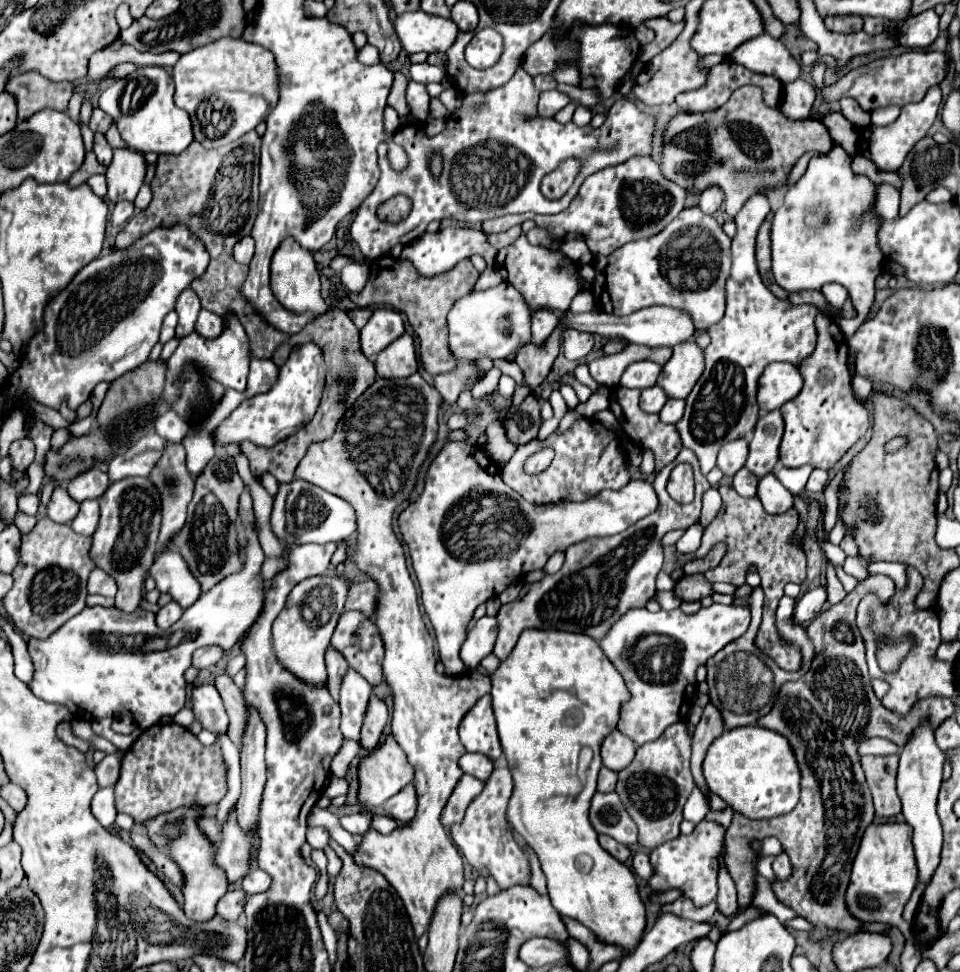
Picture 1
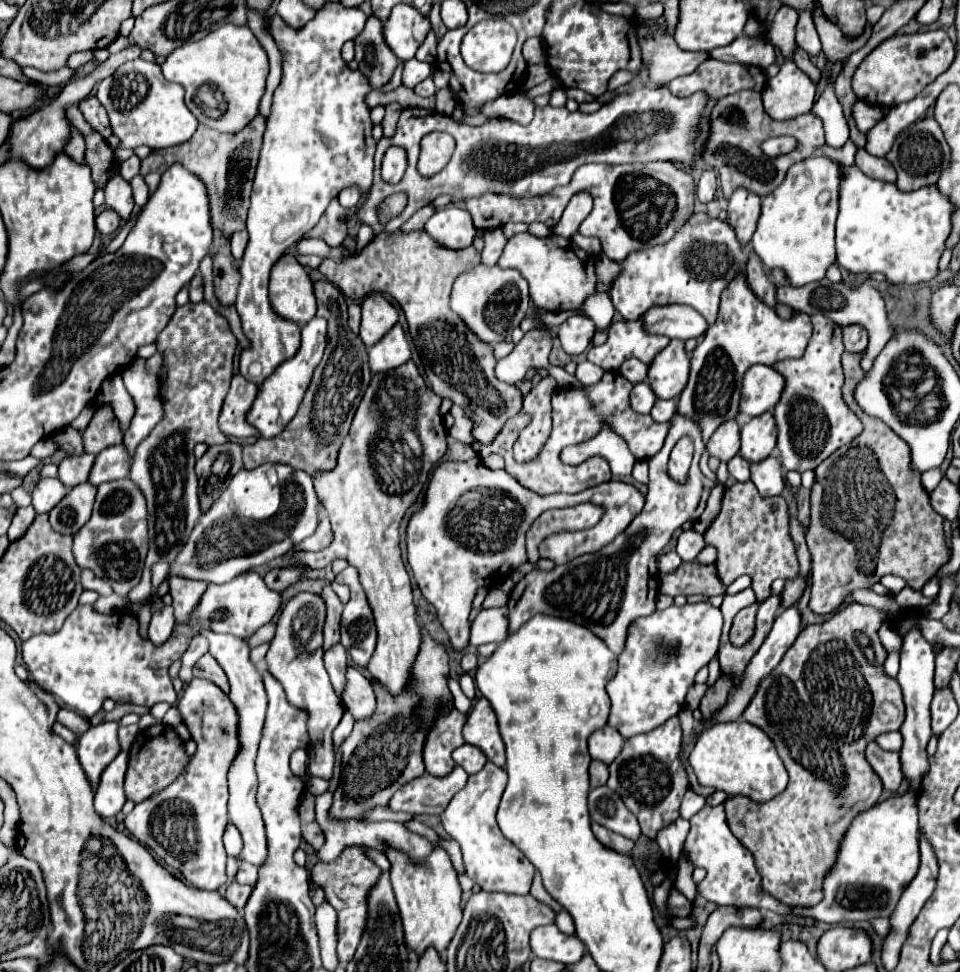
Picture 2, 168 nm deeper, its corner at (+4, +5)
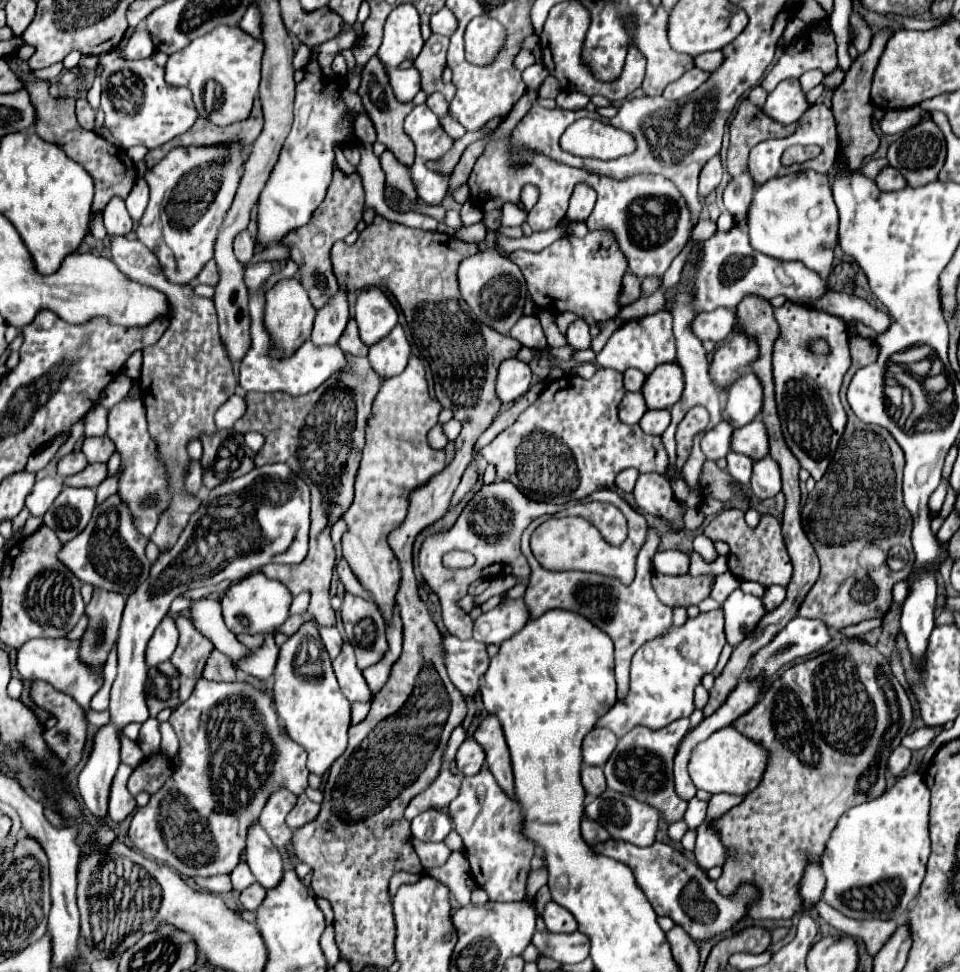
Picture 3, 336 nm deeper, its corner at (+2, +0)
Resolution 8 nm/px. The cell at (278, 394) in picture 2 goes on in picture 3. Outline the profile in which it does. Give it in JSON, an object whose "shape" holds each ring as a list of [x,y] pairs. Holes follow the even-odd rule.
{"shape":[[[338,289],[328,303],[318,309],[314,329],[312,329],[312,343],[314,345],[326,345],[326,343],[338,343],[346,323],[350,321],[348,315],[348,291]]]}

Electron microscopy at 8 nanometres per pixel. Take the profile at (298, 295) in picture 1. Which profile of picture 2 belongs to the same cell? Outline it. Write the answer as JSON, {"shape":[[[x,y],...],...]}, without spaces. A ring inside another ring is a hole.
{"shape":[[[284,254],[272,266],[270,304],[276,314],[306,324],[316,316],[314,282],[296,254]]]}

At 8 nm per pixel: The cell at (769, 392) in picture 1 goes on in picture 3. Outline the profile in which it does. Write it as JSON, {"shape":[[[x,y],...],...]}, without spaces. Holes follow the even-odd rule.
{"shape":[[[750,371],[742,375],[730,389],[726,407],[722,411],[722,419],[732,427],[744,427],[750,423],[758,413],[762,411],[762,385],[758,383],[758,377]]]}

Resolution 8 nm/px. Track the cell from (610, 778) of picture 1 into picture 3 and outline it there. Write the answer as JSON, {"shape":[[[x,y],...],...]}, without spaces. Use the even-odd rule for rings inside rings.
{"shape":[[[582,767],[580,779],[582,779],[582,787],[588,795],[598,797],[606,789],[606,779],[604,779],[602,767]]]}

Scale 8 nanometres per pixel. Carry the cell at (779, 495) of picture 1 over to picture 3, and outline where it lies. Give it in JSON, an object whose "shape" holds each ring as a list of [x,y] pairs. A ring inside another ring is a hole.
{"shape":[[[768,455],[758,459],[754,463],[754,469],[752,469],[750,487],[752,487],[752,493],[758,499],[774,497],[780,491],[780,469],[778,469],[778,463],[774,463],[774,459],[770,459]]]}

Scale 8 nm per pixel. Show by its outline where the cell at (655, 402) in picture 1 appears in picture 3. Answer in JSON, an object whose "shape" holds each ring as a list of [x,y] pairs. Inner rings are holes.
{"shape":[[[626,393],[622,403],[618,405],[618,419],[626,425],[638,423],[638,419],[646,413],[646,403],[642,399],[642,393]]]}

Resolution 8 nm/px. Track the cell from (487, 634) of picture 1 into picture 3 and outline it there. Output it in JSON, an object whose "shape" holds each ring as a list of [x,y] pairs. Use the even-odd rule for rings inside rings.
{"shape":[[[504,597],[498,607],[482,613],[474,621],[474,639],[482,643],[500,645],[516,631],[520,631],[528,619],[530,619],[530,613],[522,597],[520,599]]]}

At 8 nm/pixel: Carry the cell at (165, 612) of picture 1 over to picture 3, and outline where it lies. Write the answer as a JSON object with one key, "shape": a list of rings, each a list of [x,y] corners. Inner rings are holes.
{"shape":[[[166,617],[156,633],[152,635],[152,639],[148,641],[148,649],[146,649],[146,665],[150,669],[156,669],[160,663],[168,661],[176,649],[178,643],[178,629],[174,625],[172,617]]]}

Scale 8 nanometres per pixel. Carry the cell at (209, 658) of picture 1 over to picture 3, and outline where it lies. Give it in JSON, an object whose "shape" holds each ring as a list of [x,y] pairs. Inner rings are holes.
{"shape":[[[188,615],[176,617],[176,627],[180,631],[178,647],[170,659],[170,663],[178,671],[178,699],[186,701],[196,685],[196,681],[202,677],[204,663],[214,649],[208,637],[204,637],[192,623]]]}

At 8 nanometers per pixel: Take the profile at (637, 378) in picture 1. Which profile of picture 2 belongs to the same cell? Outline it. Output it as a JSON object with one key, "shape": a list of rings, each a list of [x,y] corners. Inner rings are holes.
{"shape":[[[630,358],[626,360],[622,366],[620,366],[620,374],[624,378],[628,378],[632,384],[638,384],[638,382],[646,382],[646,374],[648,374],[648,366],[636,358]]]}

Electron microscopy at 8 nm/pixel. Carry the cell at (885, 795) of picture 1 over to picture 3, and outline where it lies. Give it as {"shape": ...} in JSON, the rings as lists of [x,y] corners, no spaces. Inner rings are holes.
{"shape":[[[904,745],[896,747],[888,759],[888,769],[894,777],[898,777],[906,767],[908,767],[908,761],[910,761],[910,749],[906,749]]]}

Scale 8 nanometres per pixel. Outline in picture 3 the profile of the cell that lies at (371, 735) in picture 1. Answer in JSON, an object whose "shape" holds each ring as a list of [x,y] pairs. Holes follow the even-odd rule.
{"shape":[[[344,641],[340,655],[332,661],[332,667],[334,667],[334,673],[338,677],[340,689],[350,703],[370,699],[370,689],[362,677],[362,671],[358,671],[358,667],[356,667],[354,649],[348,641]]]}

